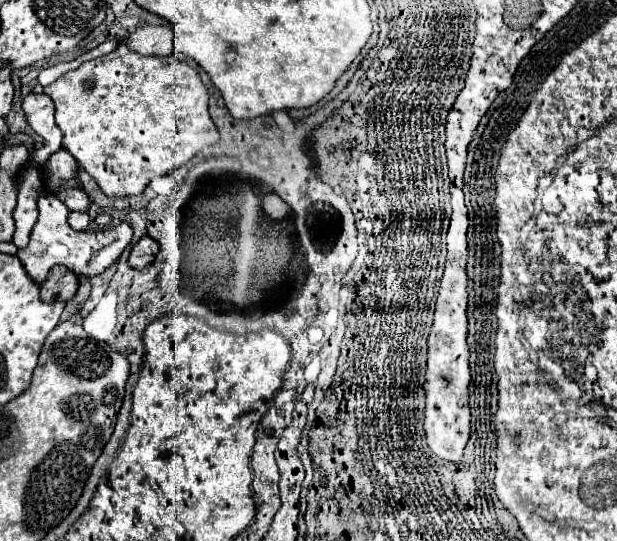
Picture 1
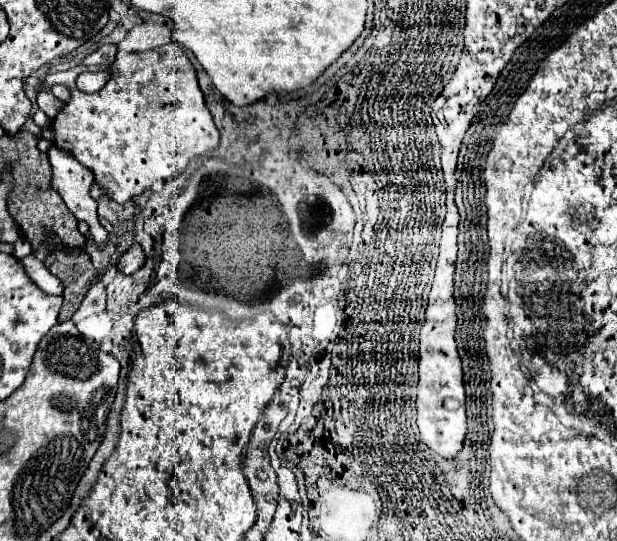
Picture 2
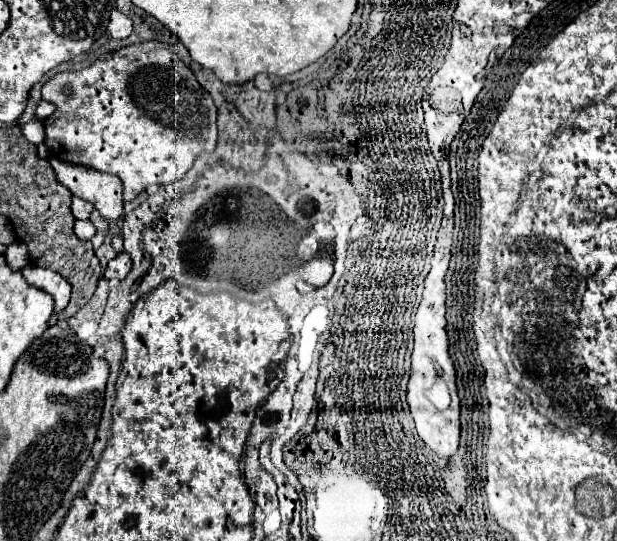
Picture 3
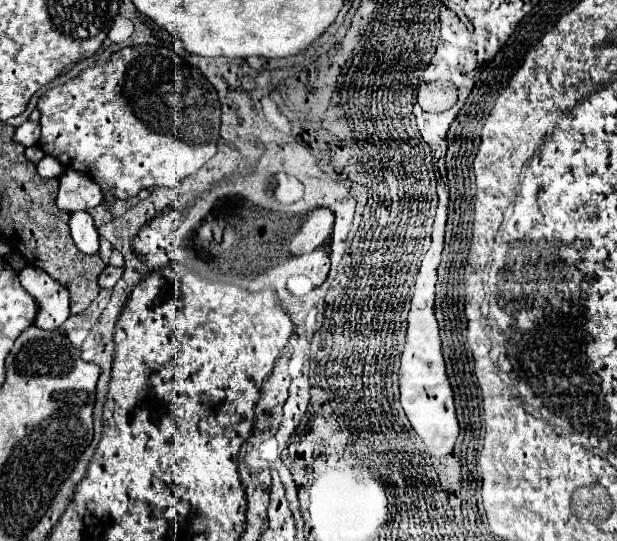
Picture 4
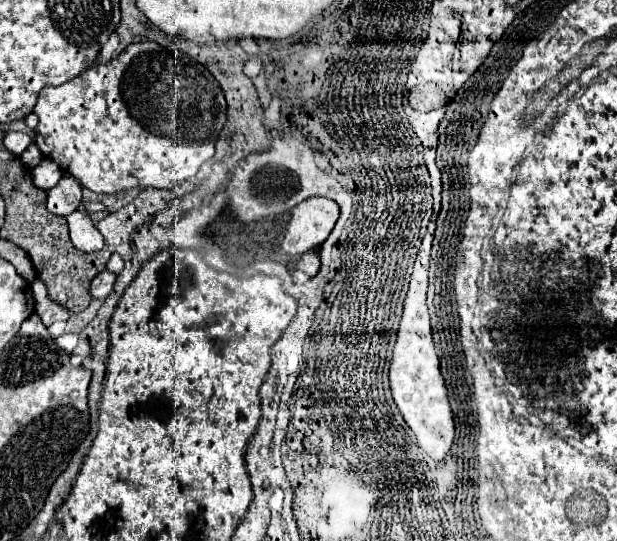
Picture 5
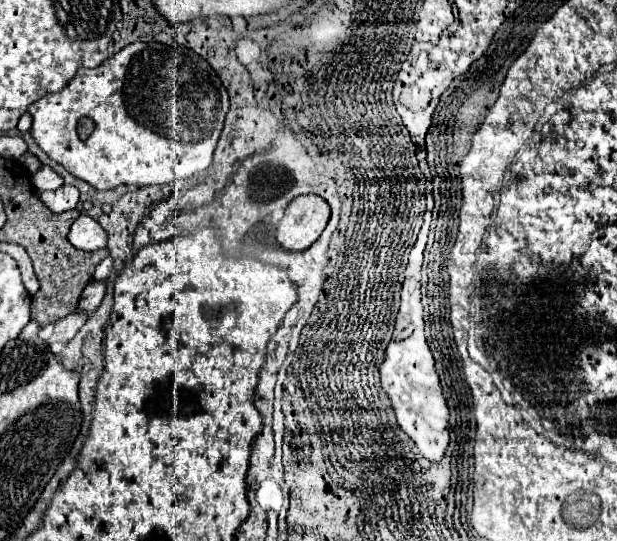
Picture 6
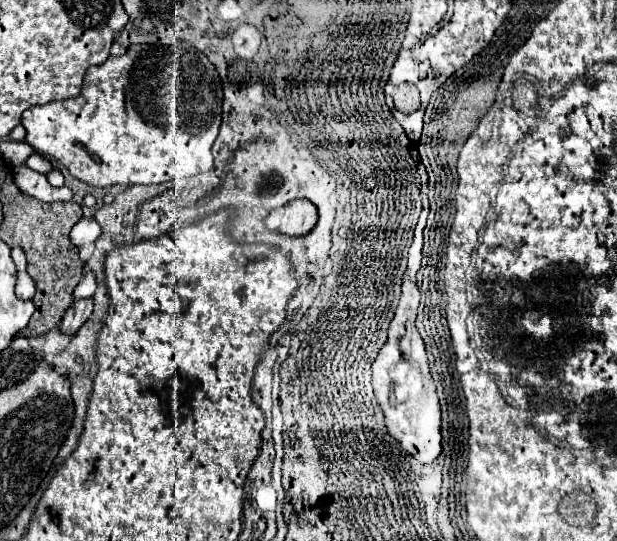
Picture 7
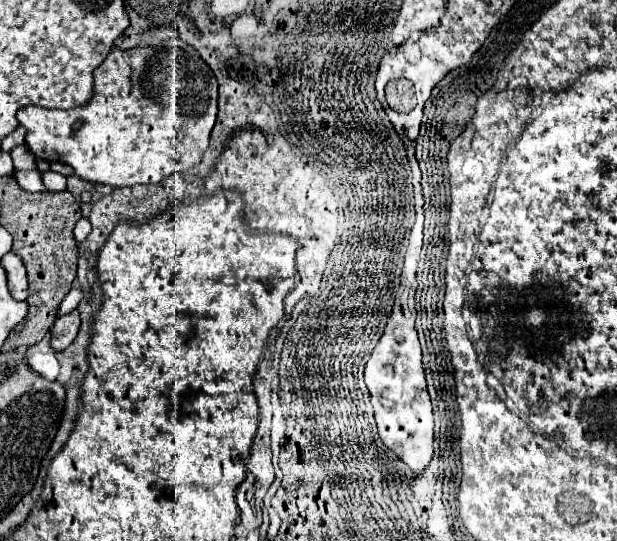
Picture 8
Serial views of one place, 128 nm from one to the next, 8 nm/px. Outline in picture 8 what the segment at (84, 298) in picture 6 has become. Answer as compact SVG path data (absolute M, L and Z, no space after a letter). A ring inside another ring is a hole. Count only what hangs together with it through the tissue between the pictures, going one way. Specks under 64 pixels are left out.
M72 310L64 316L58 316L54 326L52 326L52 348L56 352L64 350L66 346L70 346L78 334L80 328L80 318L78 318L78 310Z

